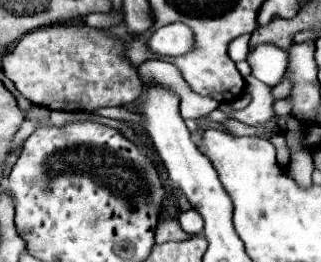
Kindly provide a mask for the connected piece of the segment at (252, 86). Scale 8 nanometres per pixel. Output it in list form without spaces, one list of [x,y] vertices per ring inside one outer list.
[[[251,75],[251,77],[247,77],[247,91],[251,93],[251,103],[249,103],[249,107],[235,111],[235,109],[231,109],[231,107],[227,107],[227,105],[223,103],[223,105],[219,105],[219,109],[221,109],[223,113],[227,113],[229,117],[239,119],[239,121],[243,121],[243,123],[247,123],[247,125],[265,123],[265,121],[269,121],[271,117],[275,117],[275,113],[273,113],[273,101],[275,101],[275,99],[273,99],[273,95],[271,95],[271,91],[269,91],[269,85],[257,81],[257,79]]]

